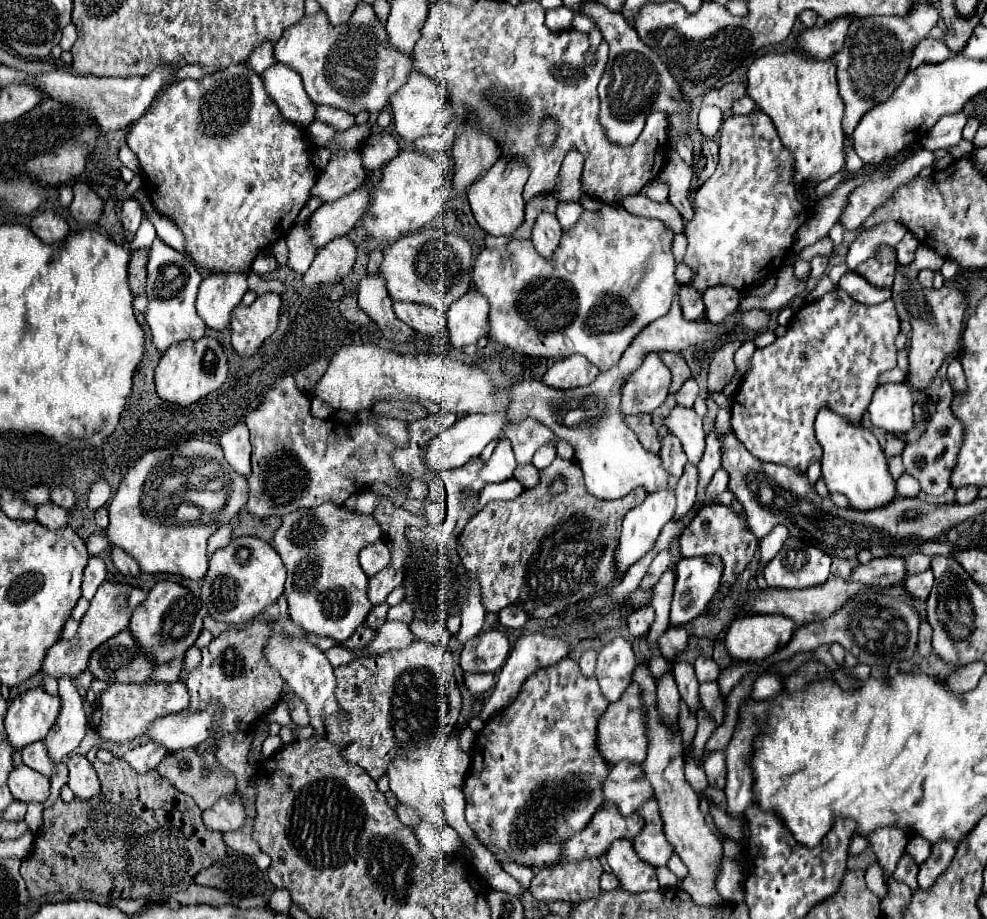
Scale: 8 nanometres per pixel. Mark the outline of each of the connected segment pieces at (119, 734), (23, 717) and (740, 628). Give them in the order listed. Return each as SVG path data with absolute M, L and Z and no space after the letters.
M183 681L175 683L143 683L143 685L125 685L125 683L111 683L109 689L97 699L93 705L93 719L91 727L95 727L101 737L125 743L129 739L137 739L147 733L151 719L183 711L189 707L189 691Z
M41 687L25 691L23 695L15 697L9 703L9 709L7 709L7 715L5 715L5 733L7 733L9 743L15 749L23 749L23 747L27 747L35 741L45 739L45 735L53 727L57 715L59 715L59 697L45 693Z
M741 615L725 635L725 647L733 661L761 663L783 649L793 637L795 621L783 615Z

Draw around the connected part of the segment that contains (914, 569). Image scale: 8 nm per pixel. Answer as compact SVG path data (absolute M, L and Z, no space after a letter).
M911 553L905 557L905 571L907 575L915 575L919 571L925 571L931 567L931 557L923 555L923 553Z

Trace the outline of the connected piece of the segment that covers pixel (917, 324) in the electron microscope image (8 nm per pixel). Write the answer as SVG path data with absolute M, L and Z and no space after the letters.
M901 271L895 273L895 283L893 283L893 301L895 307L899 311L901 321L909 321L913 331L911 331L911 353L909 353L909 385L913 389L921 389L925 391L933 377L937 375L937 371L941 369L945 359L953 359L963 355L963 343L961 343L961 323L963 323L963 315L965 315L965 295L961 291L957 291L955 287L947 287L947 289L923 289L919 279L915 277L913 281L909 281Z

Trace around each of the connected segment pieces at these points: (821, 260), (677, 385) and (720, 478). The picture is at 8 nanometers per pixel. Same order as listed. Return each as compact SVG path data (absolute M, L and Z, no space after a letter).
M816 256L810 261L811 270L810 274L808 276L808 279L806 279L806 283L811 283L811 281L818 281L822 275L825 273L827 266L829 263L828 257L825 256Z
M661 353L659 355L663 359L663 363L671 369L673 373L673 383L671 383L671 393L677 393L681 389L681 385L691 377L691 371L685 363L685 359L679 353Z
M719 469L719 471L715 473L715 477L713 477L713 481L711 481L709 487L707 487L707 499L705 499L705 503L715 501L715 493L727 491L727 483L729 483L727 471L725 471L725 469Z

